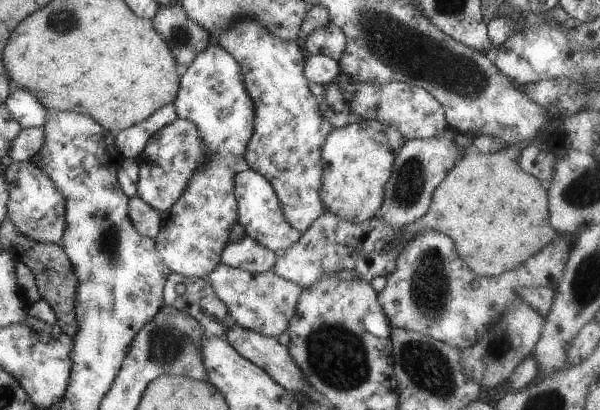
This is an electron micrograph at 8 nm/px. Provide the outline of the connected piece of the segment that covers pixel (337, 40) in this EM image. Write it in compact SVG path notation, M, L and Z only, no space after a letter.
M332 22L312 31L300 41L307 55L326 55L338 60L347 43L342 29Z

